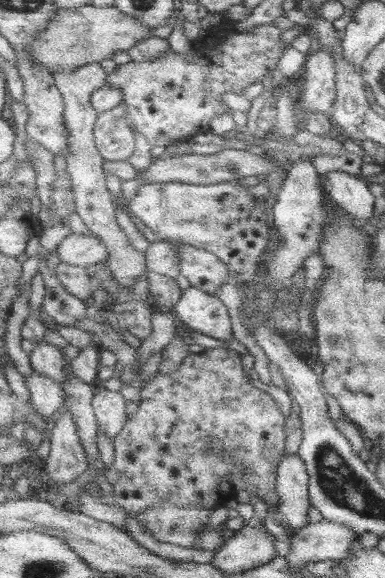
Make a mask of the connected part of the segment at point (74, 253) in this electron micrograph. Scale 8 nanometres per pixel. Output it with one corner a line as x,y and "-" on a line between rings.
71,233
56,248
59,260
76,266
88,267
109,258
108,247
97,237

